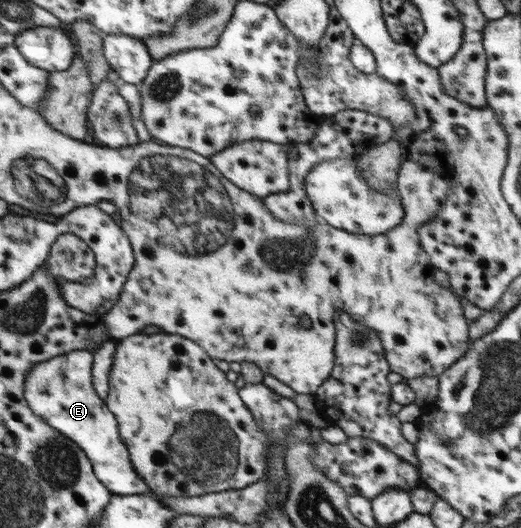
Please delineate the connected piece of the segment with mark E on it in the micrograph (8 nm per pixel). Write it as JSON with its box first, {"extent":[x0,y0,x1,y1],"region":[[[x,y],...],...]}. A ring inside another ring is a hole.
{"extent":[26,350,150,494],"region":[[[76,350],[46,362],[38,362],[30,369],[26,398],[30,398],[34,414],[82,447],[93,463],[97,477],[112,494],[150,494],[148,483],[130,463],[130,453],[122,443],[116,415],[96,396],[93,375],[95,356],[94,350]]]}

